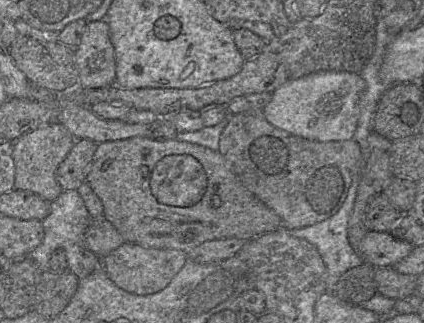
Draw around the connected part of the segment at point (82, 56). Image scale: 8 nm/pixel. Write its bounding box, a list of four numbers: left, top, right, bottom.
[74,20,115,89]

